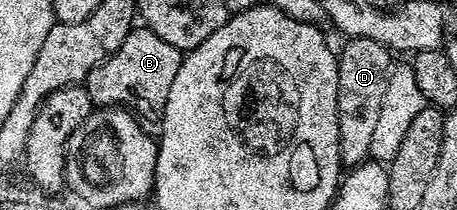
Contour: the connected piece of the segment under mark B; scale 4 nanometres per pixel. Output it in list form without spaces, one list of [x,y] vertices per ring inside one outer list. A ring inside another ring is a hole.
[[[135,28],[119,44],[111,56],[107,56],[98,66],[91,68],[83,83],[91,96],[94,107],[120,106],[132,110],[142,123],[160,123],[167,108],[167,96],[171,96],[171,84],[181,67],[182,51],[176,50],[167,40],[159,40],[155,32],[148,28]]]

